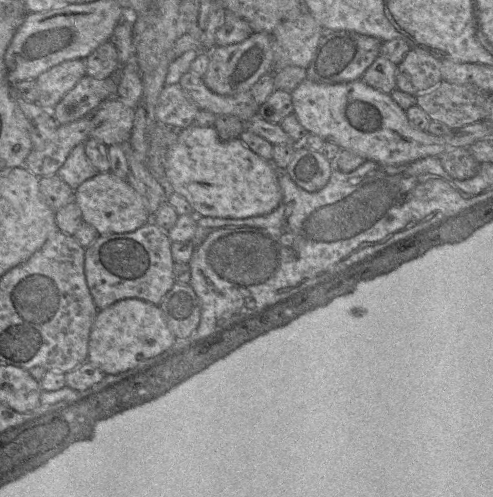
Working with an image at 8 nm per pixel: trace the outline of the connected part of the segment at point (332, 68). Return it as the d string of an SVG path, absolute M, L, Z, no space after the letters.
M322 30L315 54L306 70L306 79L316 83L347 83L359 80L380 54L381 41L346 30Z

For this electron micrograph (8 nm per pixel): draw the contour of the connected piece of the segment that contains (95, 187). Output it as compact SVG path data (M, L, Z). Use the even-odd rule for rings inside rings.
M98 172L82 182L74 191L73 200L81 209L83 221L92 225L99 235L132 232L152 222L142 197L126 179L111 172Z

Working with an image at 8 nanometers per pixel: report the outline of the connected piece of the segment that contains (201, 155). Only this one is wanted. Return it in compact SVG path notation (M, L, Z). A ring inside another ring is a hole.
M190 125L177 129L177 139L169 148L165 172L173 193L184 197L196 216L242 219L265 215L278 207L282 192L278 182L278 169L250 150L239 137L223 138L214 127Z

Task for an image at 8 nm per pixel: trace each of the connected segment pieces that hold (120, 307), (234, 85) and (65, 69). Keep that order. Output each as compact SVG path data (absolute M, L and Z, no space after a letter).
M123 299L98 310L88 341L87 361L105 374L133 368L169 348L175 341L158 305L140 299Z
M252 32L244 41L227 46L215 46L208 52L209 65L203 76L205 85L214 93L231 96L250 91L262 75L272 72L273 42L271 34Z
M72 59L41 73L36 79L39 90L37 103L51 112L63 96L85 75L84 59Z

